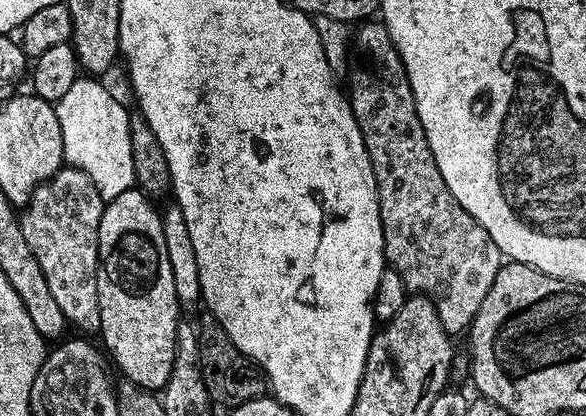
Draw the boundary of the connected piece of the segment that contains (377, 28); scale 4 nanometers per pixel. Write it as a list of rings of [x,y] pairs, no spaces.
[[[364,20],[354,30],[349,61],[351,110],[357,119],[357,127],[361,127],[375,181],[379,184],[386,264],[395,269],[397,275],[401,275],[408,291],[431,300],[433,307],[437,307],[437,315],[447,333],[458,335],[462,329],[463,332],[470,330],[471,320],[477,315],[477,307],[481,307],[481,299],[489,295],[489,287],[493,287],[493,279],[497,279],[497,271],[505,264],[505,258],[499,252],[497,243],[489,239],[489,231],[485,231],[485,227],[481,227],[481,223],[477,223],[477,219],[473,219],[473,215],[469,215],[469,211],[465,211],[465,207],[453,199],[453,191],[445,187],[445,179],[441,179],[441,171],[437,171],[437,159],[433,159],[433,151],[425,139],[421,119],[415,110],[413,91],[409,87],[401,55],[382,20]]]

